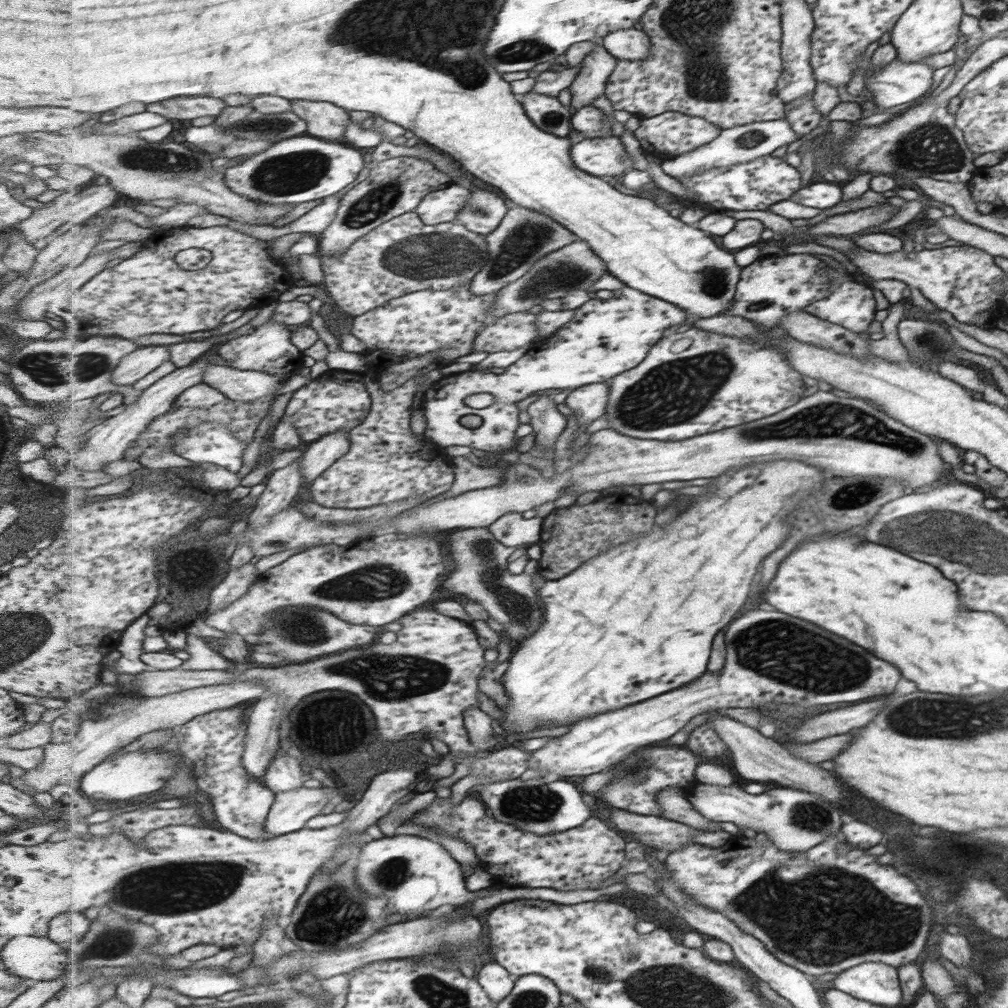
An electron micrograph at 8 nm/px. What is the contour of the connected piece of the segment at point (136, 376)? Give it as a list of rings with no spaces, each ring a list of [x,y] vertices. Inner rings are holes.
[[[167,346],[140,347],[128,354],[112,372],[112,381],[119,386],[135,384],[153,370],[157,370],[163,362],[170,360],[171,353]]]

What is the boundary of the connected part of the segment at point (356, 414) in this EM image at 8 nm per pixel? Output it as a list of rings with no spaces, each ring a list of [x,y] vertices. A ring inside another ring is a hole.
[[[327,375],[297,389],[285,408],[282,420],[295,423],[304,439],[318,439],[341,429],[353,430],[360,425],[372,409],[372,396],[363,382],[337,384],[337,380]]]

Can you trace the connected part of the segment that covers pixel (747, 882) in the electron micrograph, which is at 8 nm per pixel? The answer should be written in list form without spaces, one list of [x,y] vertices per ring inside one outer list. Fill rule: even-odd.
[[[757,833],[755,837],[750,839],[738,836],[733,838],[733,840],[730,839],[728,845],[716,848],[695,843],[681,850],[667,853],[669,858],[673,858],[677,862],[673,872],[668,875],[695,898],[697,902],[726,914],[737,928],[759,940],[769,954],[773,954],[777,960],[780,960],[783,964],[793,966],[794,969],[800,970],[803,974],[813,974],[813,976],[819,976],[819,974],[823,976],[825,974],[826,977],[827,974],[837,974],[862,962],[882,962],[897,968],[910,963],[911,960],[915,960],[917,954],[925,946],[925,938],[927,938],[927,932],[929,932],[929,926],[931,926],[931,908],[929,908],[925,896],[919,892],[918,884],[915,884],[913,880],[909,880],[907,876],[899,874],[895,868],[891,868],[891,865],[878,864],[875,861],[875,855],[869,855],[865,853],[865,849],[855,845],[847,843],[847,852],[844,855],[837,854],[835,846],[837,846],[838,841],[844,840],[837,835],[830,834],[829,837],[819,842],[818,845],[807,849],[803,853],[788,853],[787,851],[779,850],[765,833]]]

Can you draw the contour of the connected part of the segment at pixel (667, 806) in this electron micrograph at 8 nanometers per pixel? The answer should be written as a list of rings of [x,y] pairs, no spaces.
[[[671,788],[671,790],[663,790],[663,794],[659,794],[659,804],[663,808],[663,816],[689,824],[693,828],[707,832],[715,832],[722,830],[721,822],[715,822],[711,818],[705,818],[703,814],[699,814],[693,804],[683,796],[683,790],[679,788]]]

